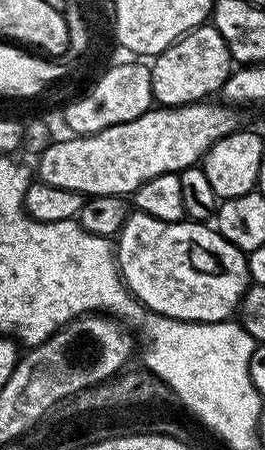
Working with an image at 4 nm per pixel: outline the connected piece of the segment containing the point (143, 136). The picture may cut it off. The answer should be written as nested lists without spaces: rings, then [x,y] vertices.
[[[218,100],[193,102],[187,106],[151,108],[148,112],[144,112],[144,116],[136,116],[136,120],[128,120],[124,124],[112,124],[112,128],[104,128],[95,134],[65,136],[66,138],[60,139],[59,142],[58,139],[51,141],[49,148],[37,159],[37,177],[56,188],[68,188],[83,196],[133,195],[134,191],[140,188],[140,184],[152,180],[152,176],[178,174],[184,168],[199,165],[210,151],[213,142],[218,142],[239,129],[239,111],[233,105],[214,101]]]

